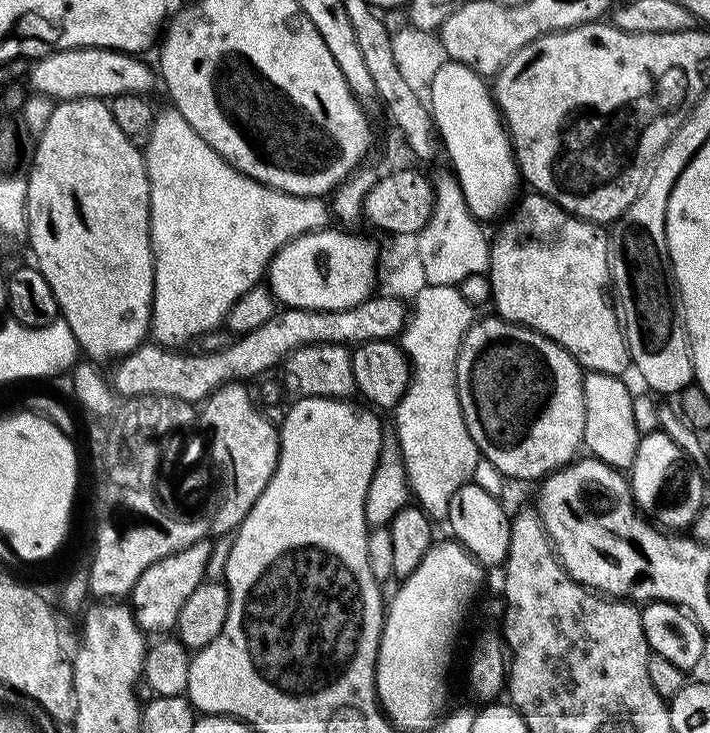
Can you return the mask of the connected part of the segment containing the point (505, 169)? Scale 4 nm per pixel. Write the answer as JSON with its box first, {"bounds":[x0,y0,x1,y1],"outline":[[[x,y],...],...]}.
{"bounds":[431,60,522,222],"outline":[[[448,60],[434,75],[431,101],[432,123],[443,151],[448,151],[448,164],[460,183],[466,206],[480,222],[487,222],[495,216],[503,217],[521,191],[522,177],[516,156],[512,153],[512,139],[508,137],[504,117],[496,106],[489,81],[470,66]]]}

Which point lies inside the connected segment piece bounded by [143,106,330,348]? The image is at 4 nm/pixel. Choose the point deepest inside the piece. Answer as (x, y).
(213, 230)

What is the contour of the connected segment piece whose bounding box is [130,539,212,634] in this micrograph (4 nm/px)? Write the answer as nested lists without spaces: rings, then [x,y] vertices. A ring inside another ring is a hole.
[[[207,539],[199,540],[197,544],[186,546],[158,562],[154,562],[154,566],[150,566],[150,570],[146,570],[146,574],[142,574],[142,578],[138,578],[138,582],[130,593],[130,607],[138,626],[144,629],[145,633],[160,632],[156,634],[164,634],[167,633],[164,632],[167,628],[168,631],[175,629],[176,619],[182,610],[182,605],[186,603],[186,598],[190,598],[190,594],[194,594],[194,590],[199,588],[206,579],[204,571],[207,570],[208,559],[212,556],[212,548],[208,543]]]

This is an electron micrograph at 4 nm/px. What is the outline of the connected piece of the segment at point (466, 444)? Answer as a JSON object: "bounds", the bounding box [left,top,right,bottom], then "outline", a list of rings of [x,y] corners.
{"bounds":[392,285,482,522],"outline":[[[427,285],[412,299],[404,329],[398,337],[398,343],[409,359],[411,381],[392,412],[397,436],[396,445],[400,449],[411,495],[434,522],[447,519],[450,498],[462,485],[469,483],[475,477],[473,474],[478,462],[481,463],[482,460],[477,444],[470,437],[465,419],[462,417],[461,402],[458,400],[457,392],[458,354],[461,350],[461,342],[475,320],[476,310],[462,297],[457,285]]]}

